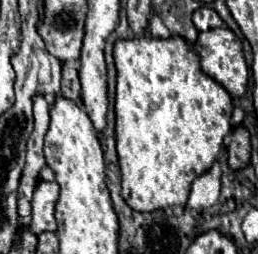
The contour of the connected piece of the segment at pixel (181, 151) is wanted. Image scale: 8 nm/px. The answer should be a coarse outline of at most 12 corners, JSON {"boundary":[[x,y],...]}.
{"boundary":[[183,37],[117,41],[121,195],[185,207],[231,95]]}

